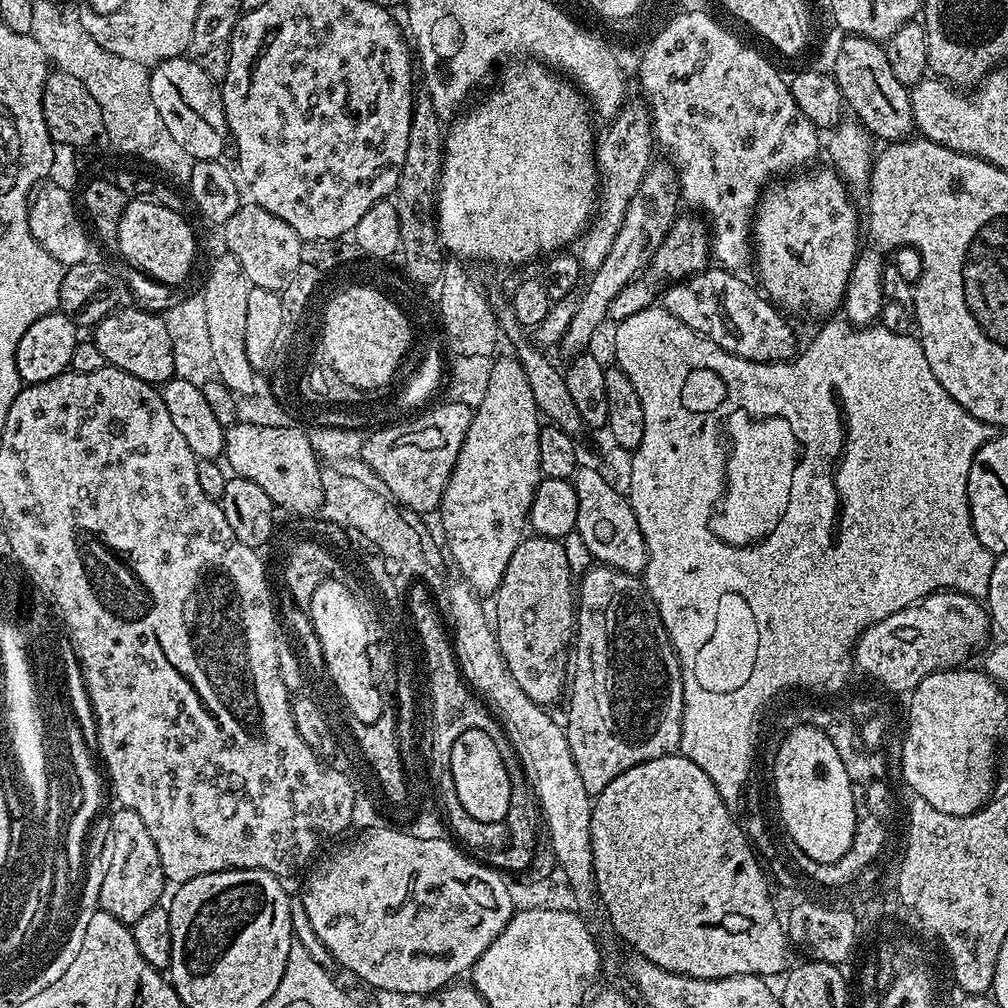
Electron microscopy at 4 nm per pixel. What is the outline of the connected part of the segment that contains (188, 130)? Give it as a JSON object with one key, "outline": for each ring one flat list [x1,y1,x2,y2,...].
{"outline":[[176,56,173,60,163,60,155,65,150,72,150,98,154,98,154,106,158,106,158,114,162,114,162,122,166,122,166,130,174,137,174,142,190,154,193,161,220,160,224,155,224,148,230,142,228,123,224,117,224,103,220,97,217,81,212,80,202,70,202,66,195,59]]}

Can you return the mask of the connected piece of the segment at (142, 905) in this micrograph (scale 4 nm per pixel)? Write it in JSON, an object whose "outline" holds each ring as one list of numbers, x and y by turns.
{"outline":[[117,807,112,816,112,845,108,848,108,865,104,868,104,877,100,880,100,889,96,896,100,899,99,911,118,918,118,922,131,925,148,914,160,903,160,895,166,889,162,862,158,850,154,847,154,838,146,831,142,818,129,808]]}

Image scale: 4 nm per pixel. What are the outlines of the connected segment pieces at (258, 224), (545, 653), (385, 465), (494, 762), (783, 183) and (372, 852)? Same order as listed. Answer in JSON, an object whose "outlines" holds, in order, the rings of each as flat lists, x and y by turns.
{"outlines":[[[248,202,242,204,238,211,223,225,224,240,227,251,234,255,242,270,255,288,281,291,288,280,300,266,300,239,290,226,269,211,262,210,257,204]],[[525,535,514,554,510,554,510,562,506,562,502,582,494,593,494,627,502,658,520,689,533,702,545,706,552,706,560,695,565,695,566,681,570,676,570,649,574,644,574,621,578,607,574,599,572,564,568,561,567,550,560,544,563,543,555,536]],[[440,402,437,408,431,408,413,415,413,420,404,420,401,424,392,422,369,431,362,451,364,462,386,482,395,503,409,513,416,512,412,514,435,513,439,509,440,499,450,482,450,474,458,462,466,430,470,430,472,421,473,409,462,402]],[[471,728,460,732,450,750,448,763,454,778,454,790,458,790,458,802,466,809,470,817,478,822,492,823,505,819,510,810,511,786,510,776,493,739,485,730]],[[825,166,817,172,800,170,795,174,777,178,763,189,756,204,752,221,754,264,756,276,764,296,785,313,809,312,812,316,827,317,841,307,848,289,848,279,858,253,861,251,862,216,856,213,854,197,844,185,844,180,831,167]],[[375,826,357,831,353,840,345,842,341,848,336,848,325,860,317,859,307,869,308,881,304,884,304,916,312,927,312,932,324,943,324,948,345,968,353,972,358,979,380,992,392,991,402,995,416,995,421,998,431,993,436,993,441,988,451,985,457,978,469,971,472,963,484,953,486,946,498,938,498,934,508,924,512,916,514,905,512,905,512,892,508,884,503,880,501,873,487,863,479,864,468,856,463,856,448,838,441,840,428,840,425,837,416,837,411,831,399,832,396,828,382,828]]]}

